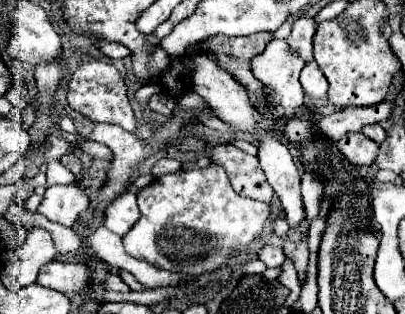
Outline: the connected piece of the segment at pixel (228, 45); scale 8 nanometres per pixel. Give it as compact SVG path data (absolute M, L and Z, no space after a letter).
M258 33L258 35L250 35L250 37L224 37L224 35L214 35L206 41L200 43L200 51L210 55L222 69L226 69L230 75L234 75L234 79L238 79L238 83L242 83L248 89L248 95L252 99L252 103L256 105L256 111L264 115L264 119L280 119L278 113L278 105L272 103L272 99L266 99L266 85L258 83L258 79L254 79L252 71L250 71L250 59L254 59L254 55L258 55L258 51L262 51L262 47L266 47L266 43L270 43L272 33Z

